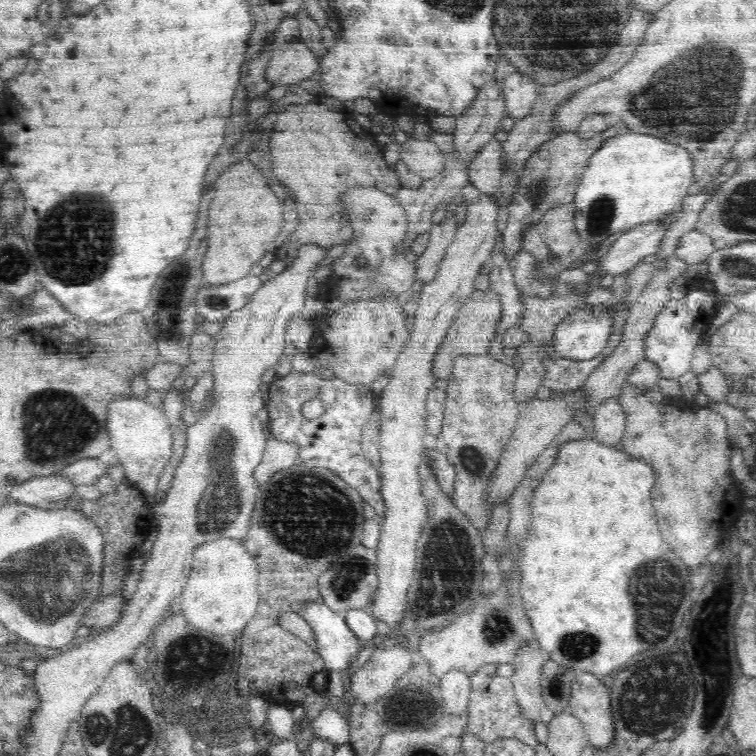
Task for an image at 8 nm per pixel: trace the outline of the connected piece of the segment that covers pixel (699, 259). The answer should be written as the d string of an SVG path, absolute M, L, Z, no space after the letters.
M694 229L679 239L674 255L688 265L707 263L708 258L715 252L713 241L708 235Z

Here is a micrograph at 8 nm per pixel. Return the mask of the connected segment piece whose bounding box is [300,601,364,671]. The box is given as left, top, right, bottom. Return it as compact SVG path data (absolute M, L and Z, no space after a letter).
M320 601L306 602L300 613L313 630L315 636L313 646L315 651L320 655L320 658L324 661L326 670L341 671L348 669L364 644L346 624L346 612L334 612Z

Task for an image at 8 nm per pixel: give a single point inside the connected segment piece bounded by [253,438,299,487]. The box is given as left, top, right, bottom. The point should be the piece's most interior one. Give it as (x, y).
(278, 455)

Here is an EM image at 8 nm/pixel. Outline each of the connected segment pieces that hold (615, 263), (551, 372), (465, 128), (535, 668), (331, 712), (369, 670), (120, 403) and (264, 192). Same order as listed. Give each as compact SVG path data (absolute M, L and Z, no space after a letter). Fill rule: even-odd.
M680 209L673 215L666 214L665 217L638 224L633 230L616 238L608 253L598 260L598 271L604 276L626 275L646 256L658 253L669 222L675 220L679 212Z
M602 353L586 361L568 360L552 355L542 360L542 366L546 371L542 385L548 387L553 394L576 392L584 387L590 374L602 364L603 360Z
M491 79L478 91L477 97L468 108L455 120L454 132L452 132L453 154L444 161L444 169L438 175L425 177L419 189L400 187L395 192L395 197L405 208L408 219L408 232L406 232L406 244L400 249L400 253L406 253L414 243L418 235L429 232L434 226L432 214L435 208L446 208L452 206L453 198L461 192L462 188L470 185L469 170L472 160L476 154L490 142L490 139L500 128L505 112L505 98L502 83Z
M524 646L515 654L515 674L511 676L515 697L521 712L531 722L548 724L555 716L540 695L540 672L544 654L537 646Z
M326 705L318 718L313 721L313 734L316 738L332 742L336 747L348 746L350 742L350 722L340 716L332 705Z
M415 646L382 648L380 654L371 656L361 669L353 672L348 697L355 697L356 702L373 706L386 697L417 659Z
M134 396L114 399L109 404L106 416L110 439L109 457L122 465L126 480L142 492L146 501L156 505L160 472L166 468L172 456L174 436L168 417L160 408Z
M242 162L230 166L218 180L214 200L210 202L207 221L208 247L202 262L203 281L207 284L226 284L232 280L246 277L253 265L257 264L266 252L274 252L284 244L283 237L294 232L299 222L292 191L286 191L286 201L283 208L274 192L262 180L262 174L254 168L252 162ZM282 212L284 226L282 231Z

